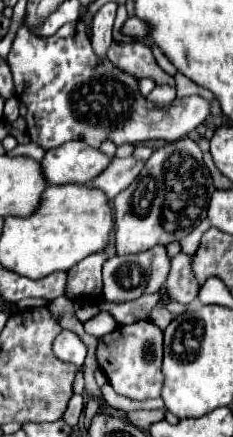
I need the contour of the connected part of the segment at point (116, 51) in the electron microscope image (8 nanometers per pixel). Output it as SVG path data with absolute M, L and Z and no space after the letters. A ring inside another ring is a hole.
M112 41L106 55L116 67L122 67L122 71L130 71L138 79L152 77L158 85L174 85L174 79L160 69L160 65L154 61L152 49L144 43Z

